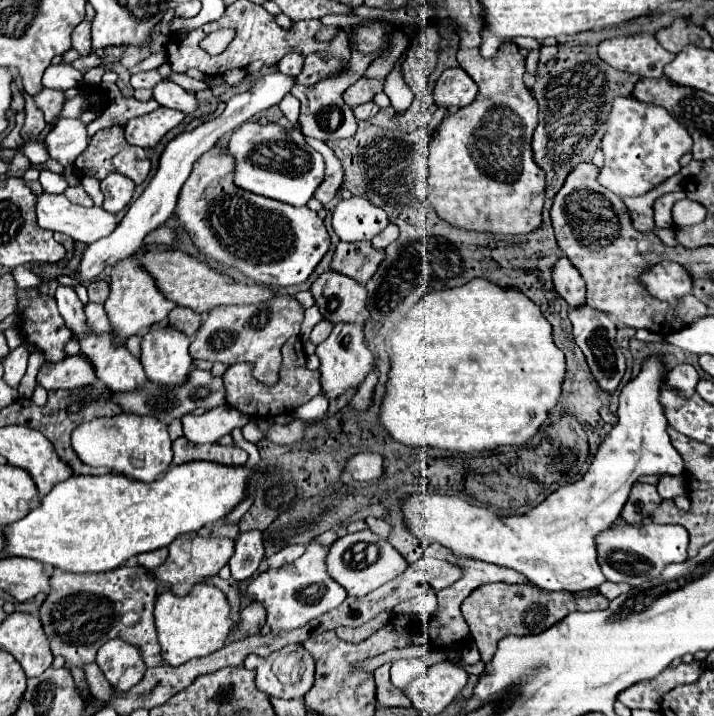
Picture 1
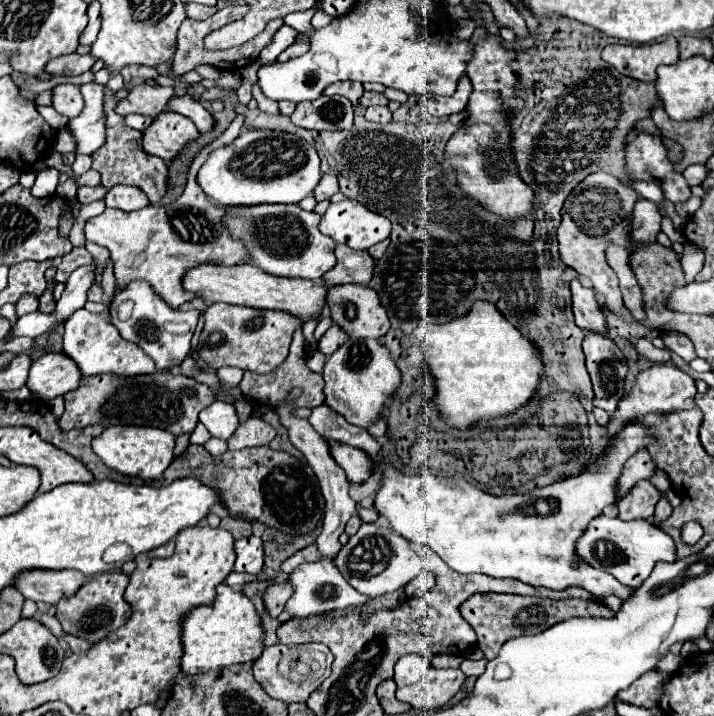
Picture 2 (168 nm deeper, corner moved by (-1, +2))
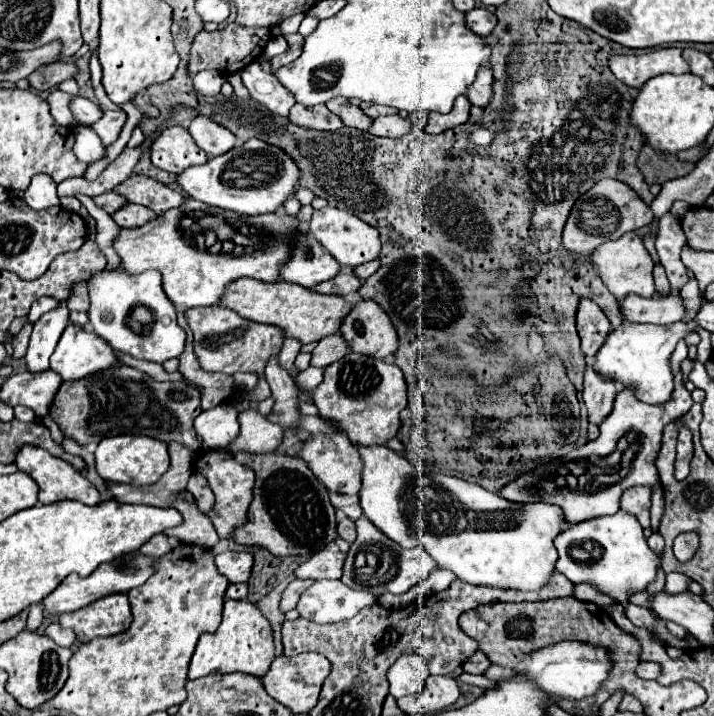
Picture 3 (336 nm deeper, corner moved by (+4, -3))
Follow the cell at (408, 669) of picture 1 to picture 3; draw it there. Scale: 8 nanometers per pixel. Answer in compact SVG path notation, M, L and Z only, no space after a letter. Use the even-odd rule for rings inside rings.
M403 653L387 671L389 695L395 699L403 695L417 695L423 691L427 677L427 661L419 653Z

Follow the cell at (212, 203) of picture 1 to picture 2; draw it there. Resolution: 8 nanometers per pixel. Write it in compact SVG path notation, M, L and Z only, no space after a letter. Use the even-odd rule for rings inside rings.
M256 204L256 206L228 206L222 226L234 240L240 240L250 256L250 264L262 268L272 276L318 280L334 264L336 242L318 230L322 220L316 212L306 212L298 204Z

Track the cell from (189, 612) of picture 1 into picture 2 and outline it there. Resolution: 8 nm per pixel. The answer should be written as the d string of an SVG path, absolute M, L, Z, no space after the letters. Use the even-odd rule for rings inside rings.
M226 584L216 586L216 598L212 604L192 608L182 618L182 672L200 674L214 668L224 668L236 662L252 662L262 652L262 626L254 610L254 604L238 590Z

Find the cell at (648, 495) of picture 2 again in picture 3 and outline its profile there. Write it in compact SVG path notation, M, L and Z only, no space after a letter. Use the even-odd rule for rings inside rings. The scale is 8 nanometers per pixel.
M631 487L621 497L621 509L633 513L643 529L649 529L649 509L651 509L651 487Z

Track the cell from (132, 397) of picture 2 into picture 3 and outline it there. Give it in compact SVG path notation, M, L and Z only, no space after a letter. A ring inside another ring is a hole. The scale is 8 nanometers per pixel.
M123 363L101 369L77 381L65 381L59 387L49 411L51 419L61 427L61 431L79 445L99 443L105 437L129 433L149 435L163 443L177 441L191 451L201 447L201 441L193 429L193 419L199 413L201 395L195 387L189 387L181 381L157 383L147 373Z

